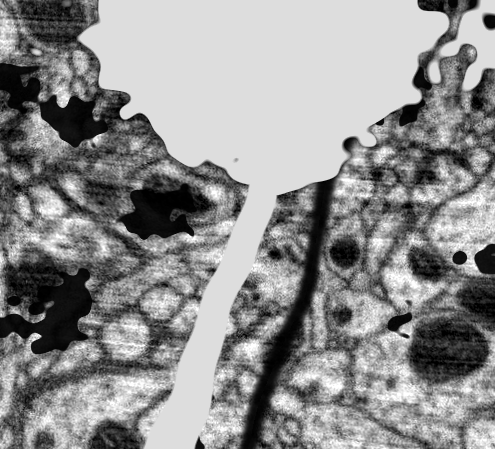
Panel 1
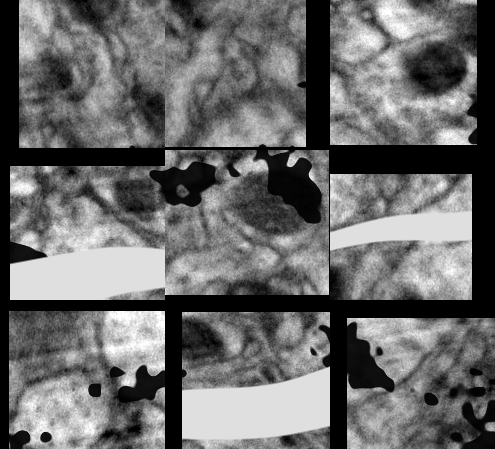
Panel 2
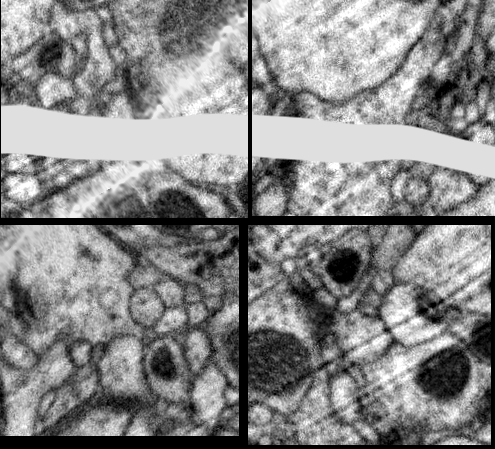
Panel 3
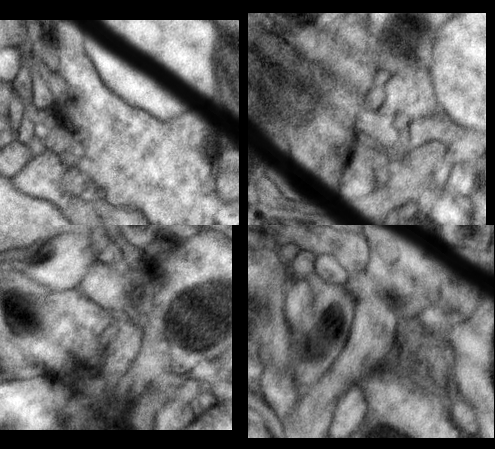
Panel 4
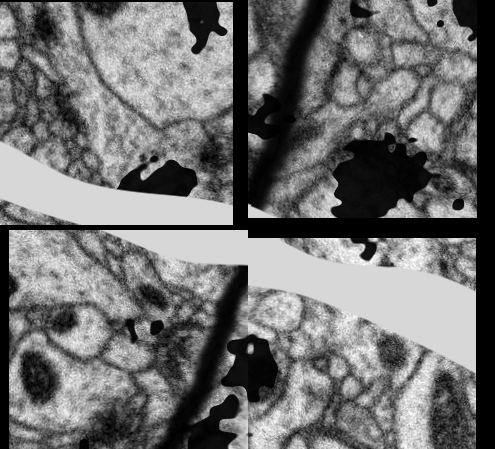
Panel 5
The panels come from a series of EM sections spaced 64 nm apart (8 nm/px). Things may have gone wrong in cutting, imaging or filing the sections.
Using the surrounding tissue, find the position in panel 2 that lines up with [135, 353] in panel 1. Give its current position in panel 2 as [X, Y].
[287, 74]

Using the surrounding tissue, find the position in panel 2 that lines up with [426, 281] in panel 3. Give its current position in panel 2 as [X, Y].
[416, 294]

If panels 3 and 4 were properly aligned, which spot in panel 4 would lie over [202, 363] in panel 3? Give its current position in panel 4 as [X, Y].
[291, 327]

